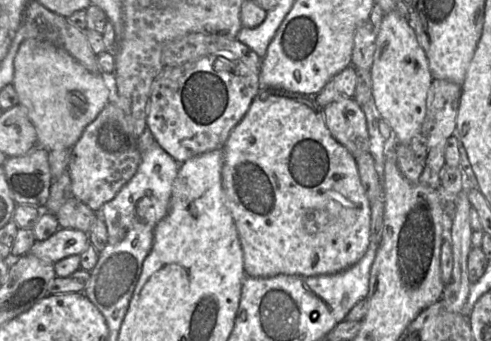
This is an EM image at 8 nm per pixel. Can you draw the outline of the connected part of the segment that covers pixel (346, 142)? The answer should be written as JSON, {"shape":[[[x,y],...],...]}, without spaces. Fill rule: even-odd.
{"shape":[[[339,98],[323,108],[331,135],[355,158],[369,152],[366,116],[354,98]]]}

